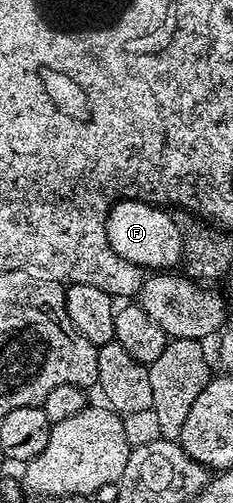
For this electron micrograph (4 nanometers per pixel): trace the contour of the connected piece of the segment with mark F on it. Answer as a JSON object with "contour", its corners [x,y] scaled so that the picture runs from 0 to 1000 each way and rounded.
{"contour":[[[588,396],[506,398],[455,433],[455,461],[481,495],[532,517],[661,539],[712,539],[785,517],[790,463],[717,417]]]}

